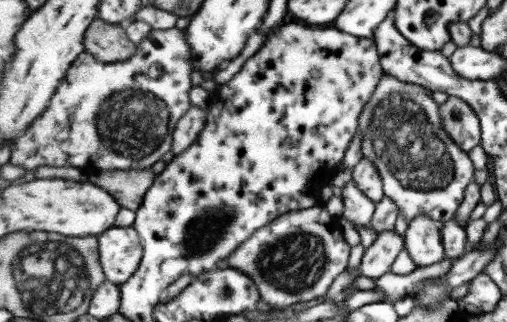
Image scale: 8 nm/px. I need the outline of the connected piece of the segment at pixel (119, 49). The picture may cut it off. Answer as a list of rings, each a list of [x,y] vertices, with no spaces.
[[[98,16],[86,32],[85,48],[98,60],[115,63],[128,60],[136,54],[137,44],[128,38],[125,25],[112,24]]]

